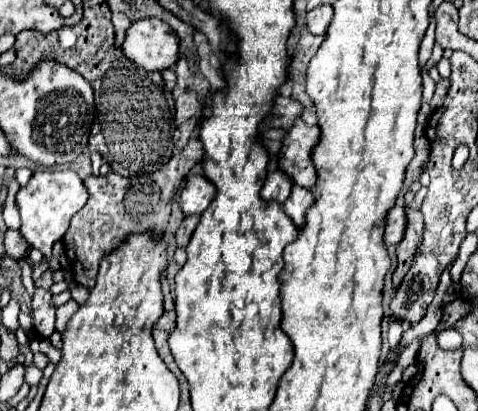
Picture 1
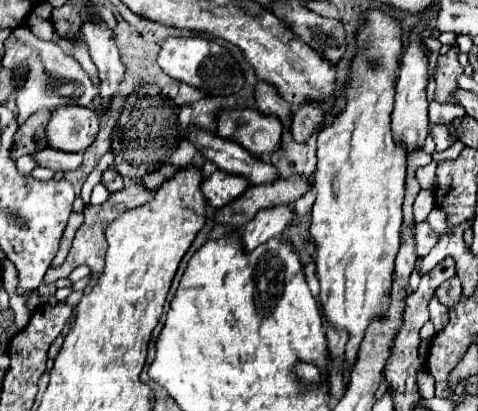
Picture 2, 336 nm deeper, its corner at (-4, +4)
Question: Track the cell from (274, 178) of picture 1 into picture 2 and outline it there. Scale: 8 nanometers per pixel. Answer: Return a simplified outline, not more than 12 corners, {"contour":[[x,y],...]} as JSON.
{"contour":[[292,205],[258,211],[242,229],[246,249],[282,235]]}

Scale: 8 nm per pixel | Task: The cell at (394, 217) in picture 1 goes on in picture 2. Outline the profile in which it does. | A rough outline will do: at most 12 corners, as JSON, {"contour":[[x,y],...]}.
{"contour":[[426,221],[416,223],[416,253],[424,257],[438,243],[439,236]]}

